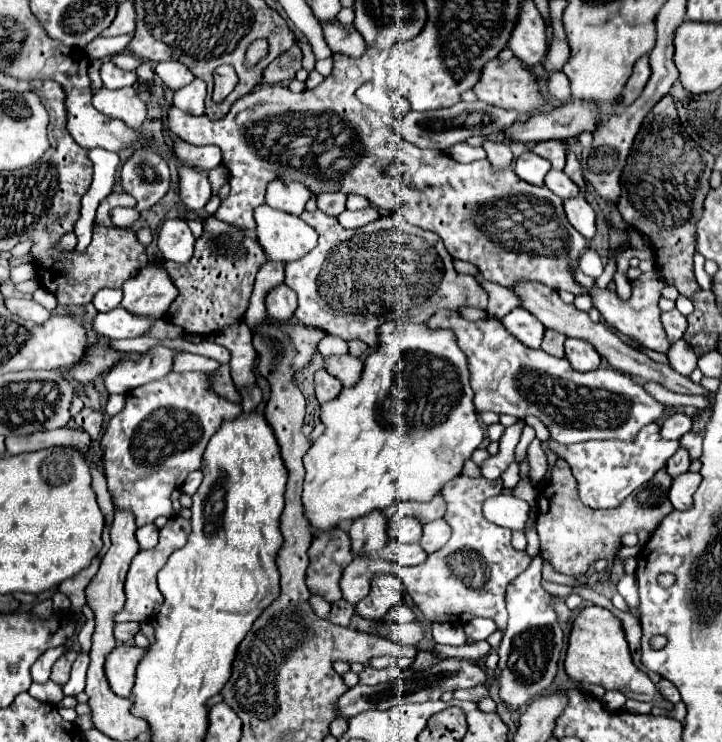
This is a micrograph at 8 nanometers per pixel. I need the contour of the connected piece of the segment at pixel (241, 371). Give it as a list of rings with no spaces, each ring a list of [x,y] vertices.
[[[244,321],[234,323],[230,327],[224,327],[222,331],[210,335],[210,341],[226,347],[230,351],[230,367],[232,367],[232,379],[234,385],[254,385],[254,349],[250,347],[250,329]]]

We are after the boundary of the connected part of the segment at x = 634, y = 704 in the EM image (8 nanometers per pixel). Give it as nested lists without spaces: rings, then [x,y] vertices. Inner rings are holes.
[[[628,699],[625,703],[624,710],[625,708],[628,713],[648,714],[650,713],[650,709],[652,709],[652,705],[650,705],[650,703],[640,703],[640,701],[632,701],[632,699]]]

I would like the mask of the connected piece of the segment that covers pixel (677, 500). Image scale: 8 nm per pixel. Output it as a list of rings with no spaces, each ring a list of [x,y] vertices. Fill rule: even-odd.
[[[684,473],[684,475],[678,475],[672,483],[672,489],[670,489],[670,501],[674,505],[674,509],[690,509],[692,507],[692,495],[696,493],[698,485],[702,483],[702,475],[700,473]]]

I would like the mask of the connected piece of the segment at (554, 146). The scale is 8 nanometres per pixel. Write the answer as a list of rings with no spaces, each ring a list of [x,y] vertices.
[[[540,141],[532,147],[532,151],[552,163],[554,169],[564,169],[566,165],[566,147],[562,141]]]

